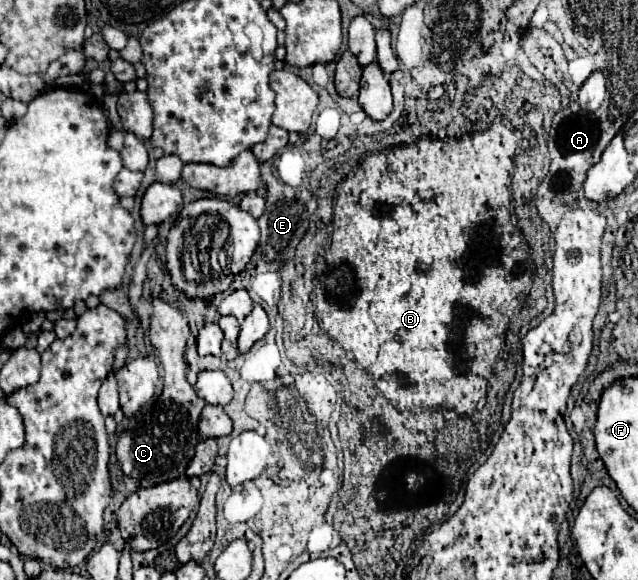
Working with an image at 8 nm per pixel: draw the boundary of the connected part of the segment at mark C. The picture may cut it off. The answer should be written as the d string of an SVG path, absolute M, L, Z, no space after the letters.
M152 298L152 318L150 318L150 344L158 352L158 358L164 368L164 390L156 402L152 402L136 420L134 428L124 432L118 438L116 456L126 476L138 478L140 486L150 486L154 482L164 482L170 478L178 478L178 474L186 472L190 458L194 456L194 446L198 444L198 418L202 406L206 404L196 396L194 388L186 380L186 362L184 362L184 346L190 336L188 320L182 312L160 298Z

